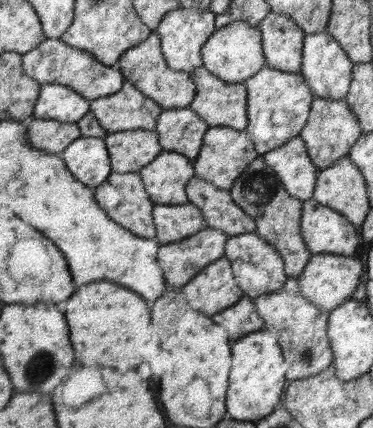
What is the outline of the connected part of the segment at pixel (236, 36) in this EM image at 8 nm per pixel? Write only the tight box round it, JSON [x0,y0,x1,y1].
[201,21,265,83]

